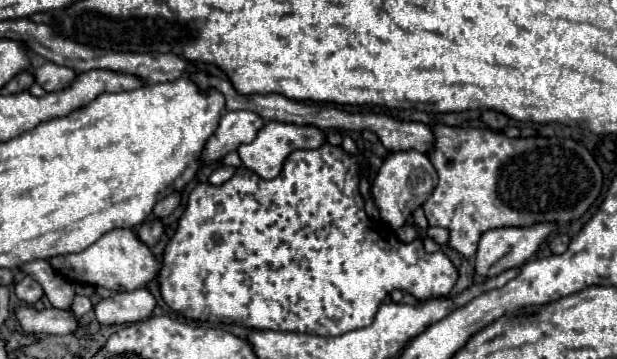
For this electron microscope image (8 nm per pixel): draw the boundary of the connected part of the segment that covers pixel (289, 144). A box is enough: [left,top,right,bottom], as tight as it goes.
[238,120,326,180]

